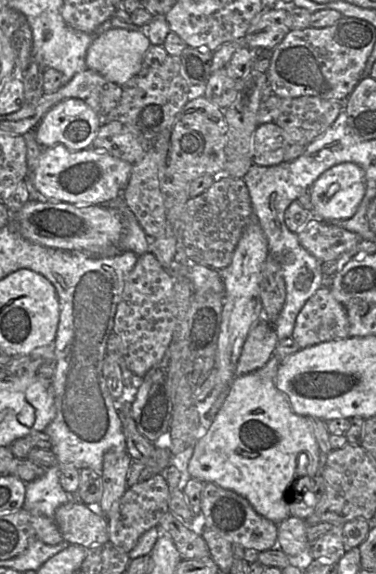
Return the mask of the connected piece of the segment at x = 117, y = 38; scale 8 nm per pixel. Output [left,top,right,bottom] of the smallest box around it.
[85,28,151,86]

